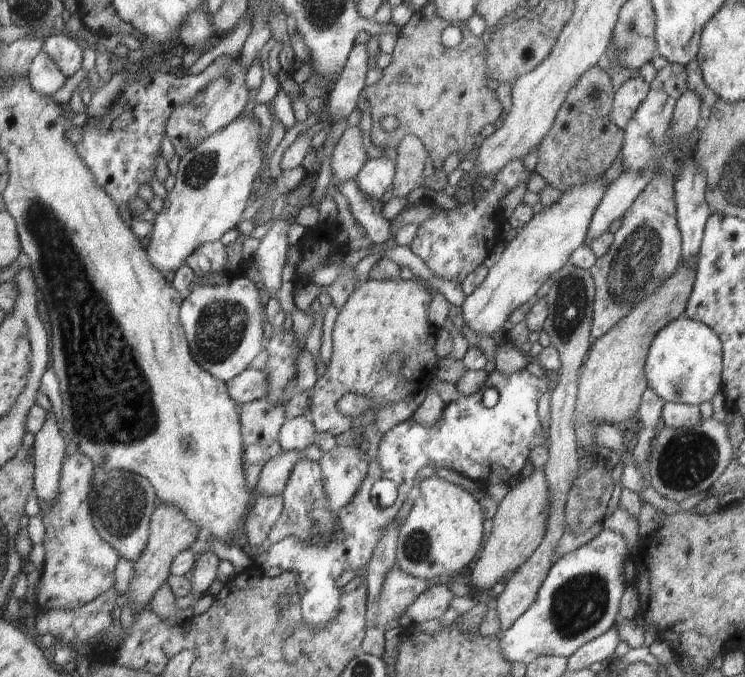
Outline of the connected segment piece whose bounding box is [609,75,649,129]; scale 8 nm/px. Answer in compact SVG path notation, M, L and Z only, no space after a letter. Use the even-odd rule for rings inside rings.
M639 75L617 86L614 93L610 118L618 128L625 129L638 106L644 102L649 84Z

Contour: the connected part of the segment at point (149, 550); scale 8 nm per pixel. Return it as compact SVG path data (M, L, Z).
M158 501L152 513L149 532L148 544L142 556L134 563L134 578L124 597L132 606L134 613L146 608L146 604L152 600L156 590L167 582L168 576L171 575L170 568L174 558L181 552L187 551L198 538L201 538L200 526L188 522L186 516L180 510L176 510L176 506L162 504L161 501Z

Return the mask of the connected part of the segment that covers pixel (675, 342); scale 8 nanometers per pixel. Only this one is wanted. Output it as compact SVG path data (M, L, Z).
M684 313L668 322L652 340L645 359L648 386L664 402L700 406L711 402L722 387L722 343L720 337L702 322L688 318Z

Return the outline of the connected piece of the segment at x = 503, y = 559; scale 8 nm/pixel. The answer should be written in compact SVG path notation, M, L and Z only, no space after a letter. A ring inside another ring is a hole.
M543 470L534 471L522 479L514 488L509 489L500 502L497 512L488 524L486 543L479 560L470 574L470 588L475 594L491 592L496 582L504 581L534 554L542 544L546 534L546 518L550 508L548 482Z

